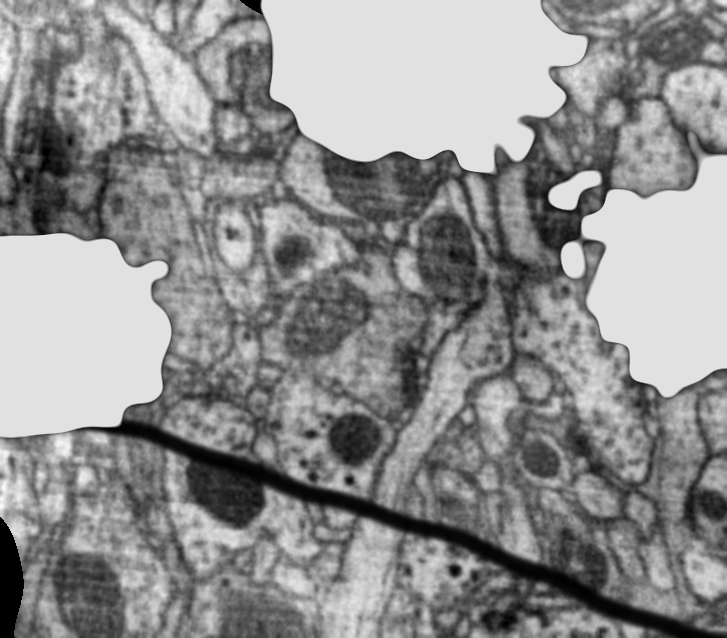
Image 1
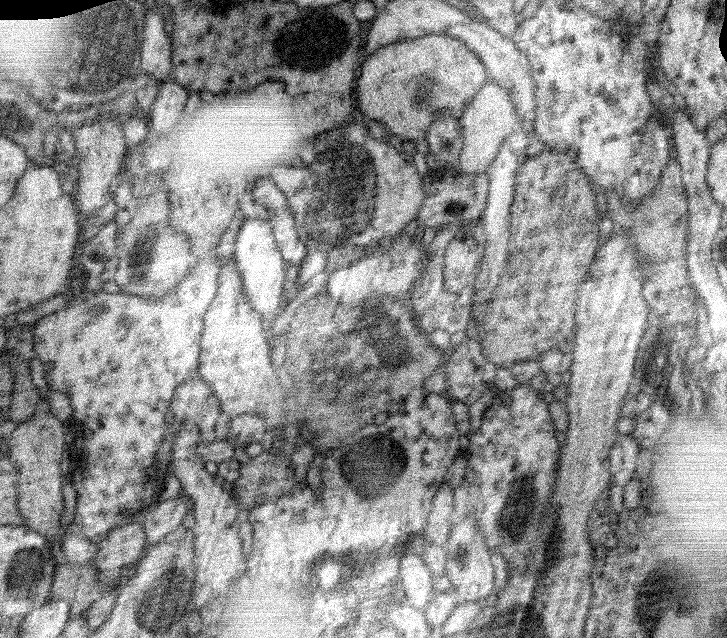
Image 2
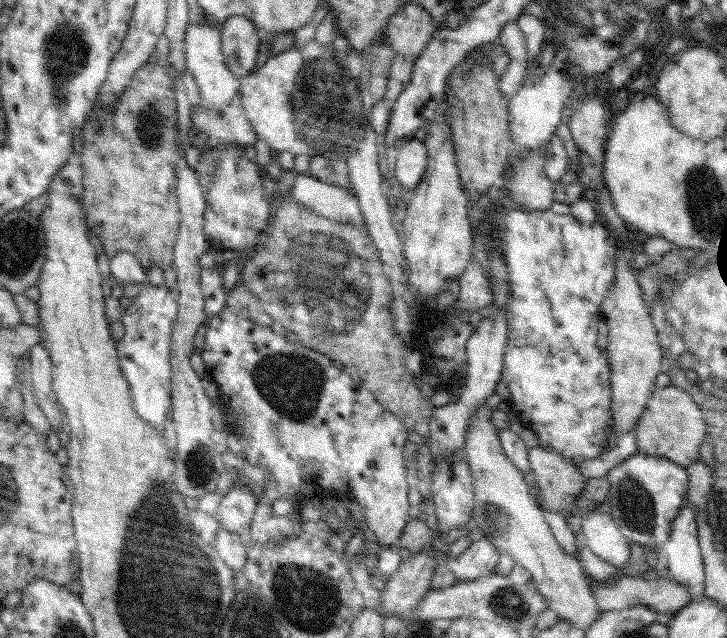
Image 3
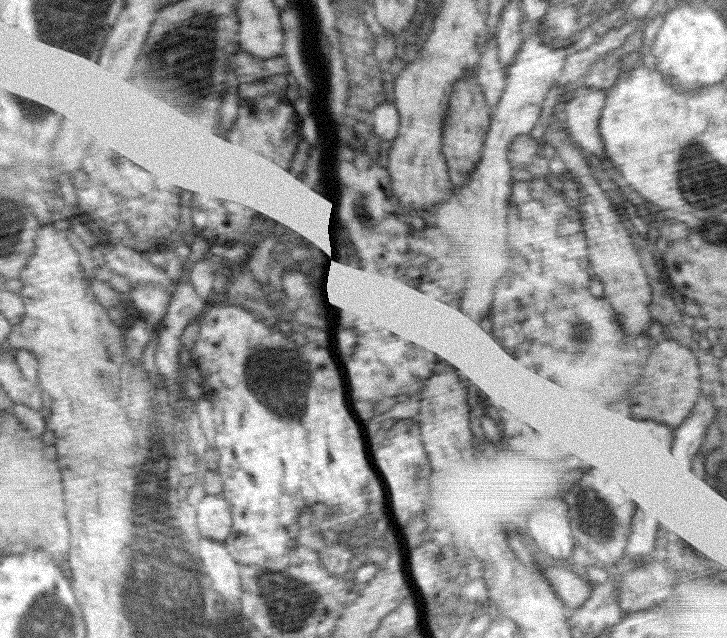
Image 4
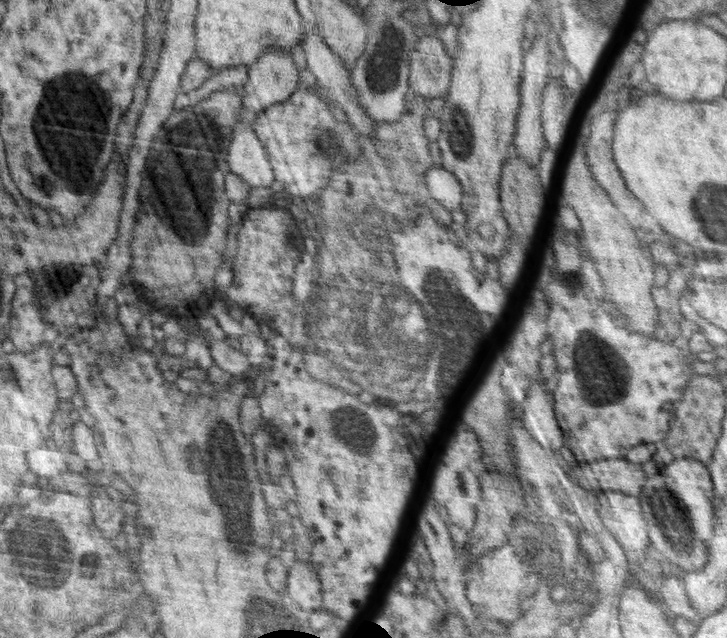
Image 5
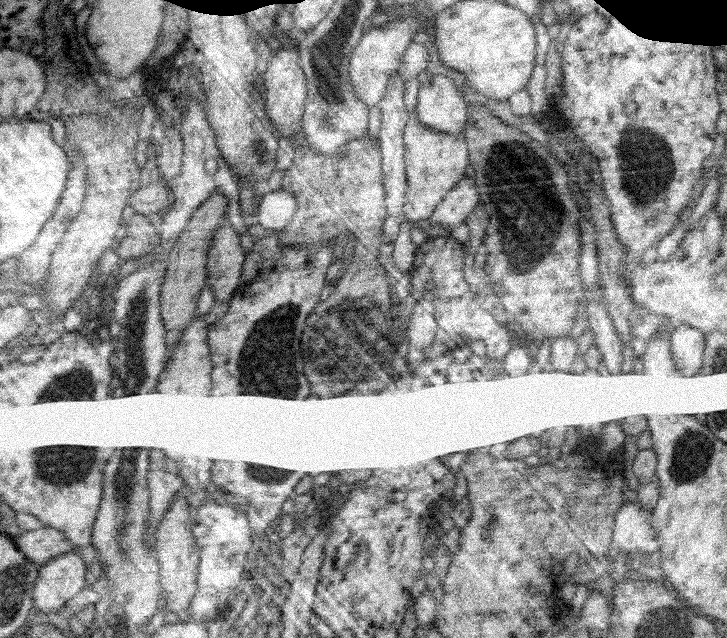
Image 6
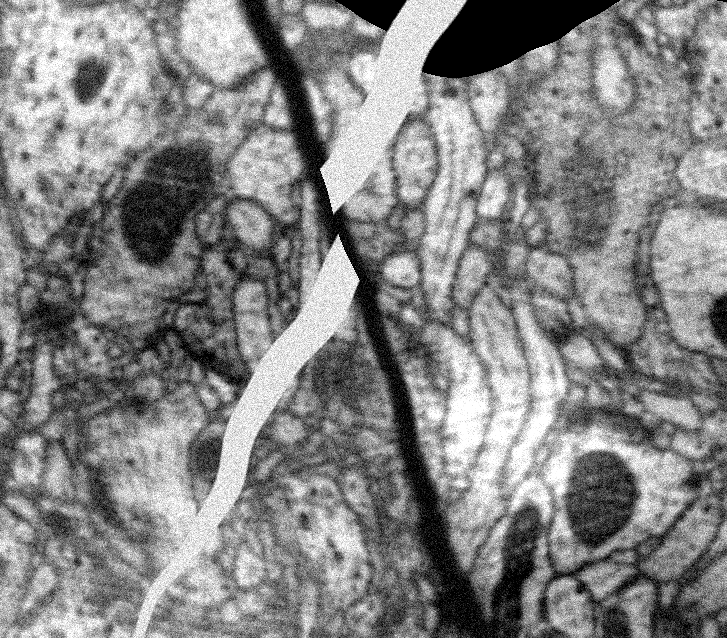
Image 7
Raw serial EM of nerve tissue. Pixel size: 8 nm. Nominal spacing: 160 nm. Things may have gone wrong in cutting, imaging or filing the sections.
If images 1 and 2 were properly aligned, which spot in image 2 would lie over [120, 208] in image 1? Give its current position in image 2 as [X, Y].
[575, 206]

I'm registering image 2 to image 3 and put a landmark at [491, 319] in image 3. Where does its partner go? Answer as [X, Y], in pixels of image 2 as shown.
[176, 399]

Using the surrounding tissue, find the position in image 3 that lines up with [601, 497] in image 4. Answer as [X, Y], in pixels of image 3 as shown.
[641, 494]

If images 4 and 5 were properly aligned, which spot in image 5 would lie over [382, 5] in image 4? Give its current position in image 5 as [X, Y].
[413, 70]

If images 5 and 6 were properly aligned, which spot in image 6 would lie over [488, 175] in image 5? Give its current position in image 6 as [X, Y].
[237, 192]

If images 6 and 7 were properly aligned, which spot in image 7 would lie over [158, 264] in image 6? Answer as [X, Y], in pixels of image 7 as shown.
[528, 336]

